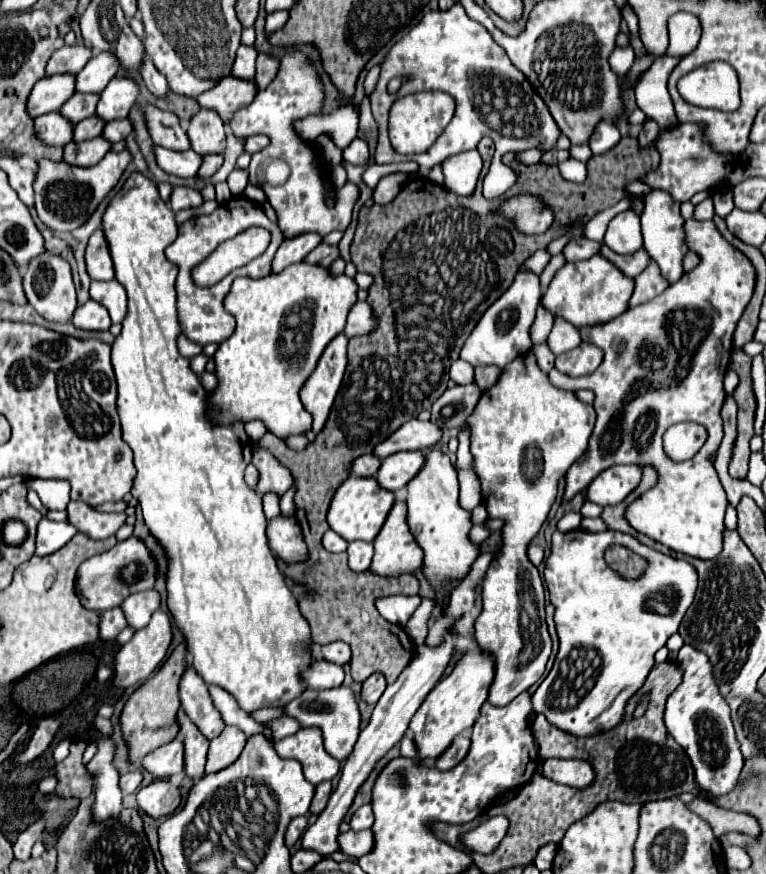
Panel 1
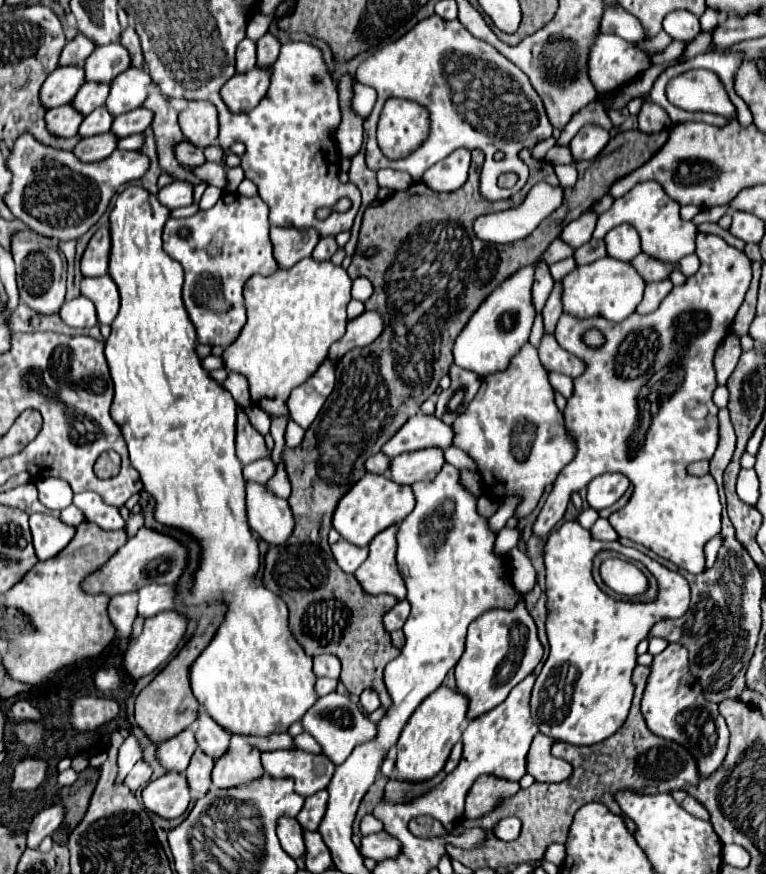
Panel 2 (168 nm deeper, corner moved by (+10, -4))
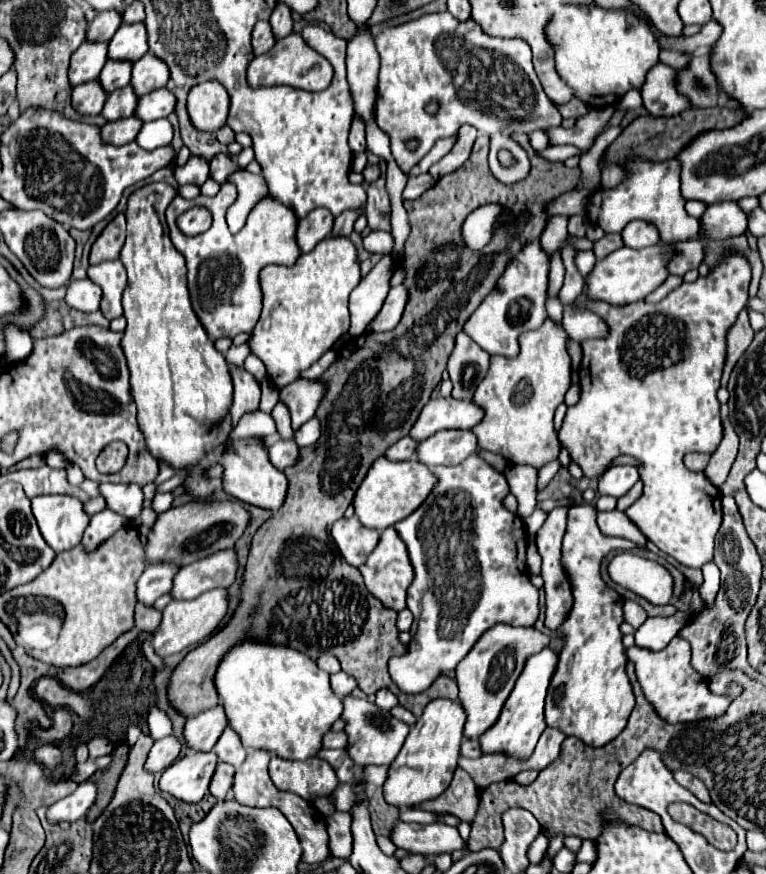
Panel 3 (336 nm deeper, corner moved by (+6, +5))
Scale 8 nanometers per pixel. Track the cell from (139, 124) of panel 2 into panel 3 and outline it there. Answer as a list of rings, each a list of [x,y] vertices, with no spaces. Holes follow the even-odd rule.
[[[162,87],[140,97],[136,117],[142,117],[142,121],[156,121],[168,117],[174,109],[176,109],[176,95],[170,89]]]

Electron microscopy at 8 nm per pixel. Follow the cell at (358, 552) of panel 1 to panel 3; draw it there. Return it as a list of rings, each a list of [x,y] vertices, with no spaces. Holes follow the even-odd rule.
[[[342,517],[332,525],[332,539],[340,549],[340,555],[352,565],[360,567],[380,541],[380,531],[364,527],[358,517]]]

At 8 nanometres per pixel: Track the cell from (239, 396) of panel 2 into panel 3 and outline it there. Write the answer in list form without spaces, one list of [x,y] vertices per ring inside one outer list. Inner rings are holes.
[[[248,355],[246,363],[244,363],[244,369],[250,371],[250,373],[254,373],[254,377],[258,377],[258,381],[264,381],[268,377],[264,363],[258,357],[254,357],[254,355]]]

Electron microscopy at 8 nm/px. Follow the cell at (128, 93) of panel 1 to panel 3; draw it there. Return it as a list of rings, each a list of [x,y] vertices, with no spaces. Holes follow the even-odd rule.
[[[146,53],[142,59],[134,63],[132,69],[132,85],[138,95],[146,95],[154,89],[166,87],[170,81],[168,65],[152,53]]]

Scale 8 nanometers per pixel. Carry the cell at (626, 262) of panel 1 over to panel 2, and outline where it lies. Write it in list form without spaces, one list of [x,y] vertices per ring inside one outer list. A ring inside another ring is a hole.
[[[638,254],[638,258],[634,258],[630,264],[634,264],[634,268],[638,270],[638,274],[642,276],[644,282],[654,282],[654,280],[662,280],[662,278],[668,278],[670,274],[670,266],[668,264],[662,264],[662,262],[656,262],[654,258],[646,256],[646,254]]]

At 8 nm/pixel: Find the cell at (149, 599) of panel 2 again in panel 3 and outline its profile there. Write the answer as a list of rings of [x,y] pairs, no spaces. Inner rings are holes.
[[[224,549],[224,551],[212,553],[210,557],[204,557],[202,561],[194,561],[180,569],[180,573],[174,577],[172,597],[174,599],[194,599],[194,597],[202,595],[204,591],[210,591],[216,587],[230,587],[236,579],[236,573],[238,573],[238,553],[234,549]]]

